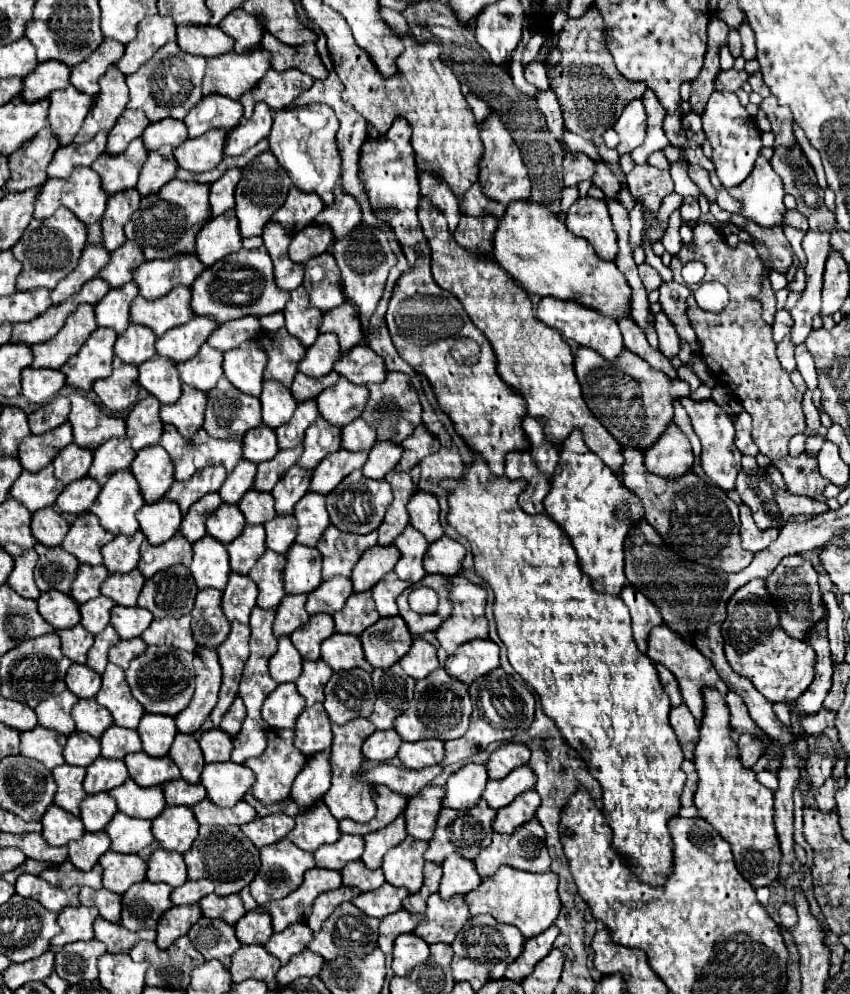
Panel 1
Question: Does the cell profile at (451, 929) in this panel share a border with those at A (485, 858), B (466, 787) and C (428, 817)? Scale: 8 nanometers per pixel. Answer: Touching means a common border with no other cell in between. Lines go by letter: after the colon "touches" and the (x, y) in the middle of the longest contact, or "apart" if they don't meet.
A: apart
B: apart
C: apart

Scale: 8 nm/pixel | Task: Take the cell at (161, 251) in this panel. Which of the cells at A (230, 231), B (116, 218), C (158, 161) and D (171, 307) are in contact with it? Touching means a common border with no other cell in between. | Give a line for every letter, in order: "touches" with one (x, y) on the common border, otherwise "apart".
A: touches (198, 231)
B: touches (130, 217)
C: touches (159, 190)
D: apart

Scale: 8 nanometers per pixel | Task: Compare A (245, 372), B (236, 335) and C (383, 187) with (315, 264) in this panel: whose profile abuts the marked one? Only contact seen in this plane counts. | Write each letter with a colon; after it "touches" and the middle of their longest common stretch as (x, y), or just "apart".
A: apart
B: apart
C: apart

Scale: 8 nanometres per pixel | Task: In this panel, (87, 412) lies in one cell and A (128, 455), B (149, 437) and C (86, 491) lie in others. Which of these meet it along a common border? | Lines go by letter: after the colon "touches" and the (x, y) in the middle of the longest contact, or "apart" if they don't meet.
A: touches (107, 441)
B: touches (124, 428)
C: apart

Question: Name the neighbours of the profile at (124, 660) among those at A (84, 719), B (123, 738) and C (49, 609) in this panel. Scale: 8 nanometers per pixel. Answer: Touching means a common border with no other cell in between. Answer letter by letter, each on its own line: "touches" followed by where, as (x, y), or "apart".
A: apart
B: apart
C: apart

